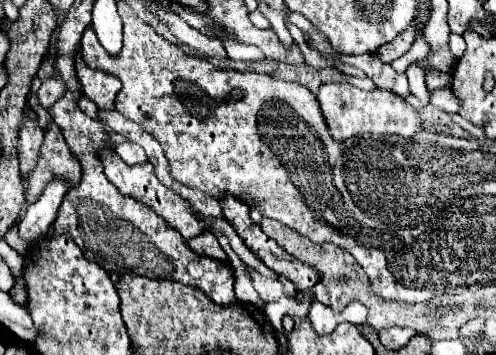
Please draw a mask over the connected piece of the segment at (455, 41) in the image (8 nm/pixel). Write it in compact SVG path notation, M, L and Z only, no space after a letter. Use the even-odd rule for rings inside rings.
M452 33L449 39L449 47L454 56L459 59L466 50L466 43L461 35Z

